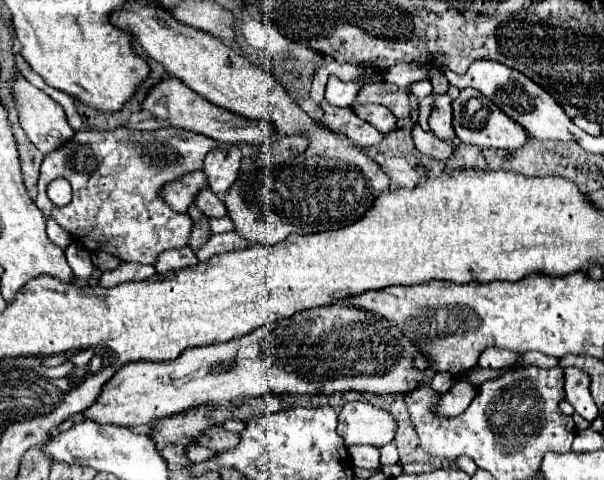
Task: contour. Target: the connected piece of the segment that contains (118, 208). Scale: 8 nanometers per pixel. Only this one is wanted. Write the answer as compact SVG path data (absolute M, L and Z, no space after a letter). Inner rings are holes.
M115 128L115 130L79 130L75 136L61 144L57 150L45 154L41 164L41 176L39 176L39 194L37 194L37 208L45 214L57 220L57 224L67 230L81 246L85 246L89 252L109 252L123 262L137 262L137 264L151 264L155 266L157 256L171 248L187 246L189 234L193 228L193 220L187 214L179 214L171 210L165 200L161 198L161 190L165 184L183 178L189 172L203 168L203 158L209 150L213 150L217 144L215 140L165 128L165 130L131 130L131 128ZM55 178L67 178L73 188L73 198L67 206L53 206L53 202L47 196L47 186Z

